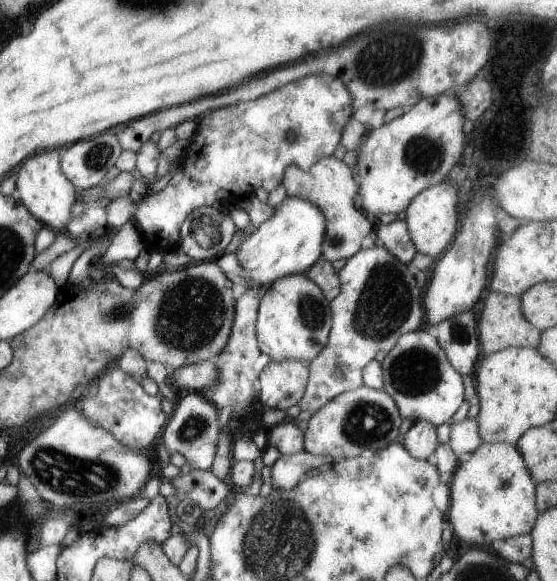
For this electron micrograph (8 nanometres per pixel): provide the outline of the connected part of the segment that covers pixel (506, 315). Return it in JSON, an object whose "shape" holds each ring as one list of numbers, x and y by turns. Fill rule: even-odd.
{"shape":[[490,291,484,301,482,315,477,320,479,342,483,353,493,354,508,346,537,348,541,340,541,331,534,327,523,314,521,296]]}

